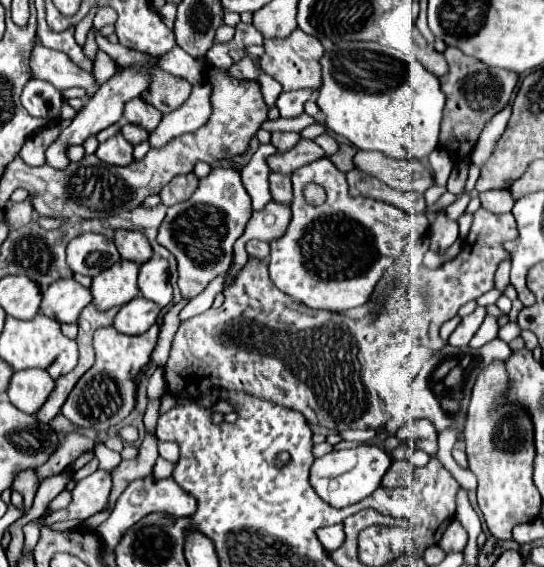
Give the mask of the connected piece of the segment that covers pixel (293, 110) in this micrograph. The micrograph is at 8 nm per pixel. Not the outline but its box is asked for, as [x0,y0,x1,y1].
[278,90,312,118]

